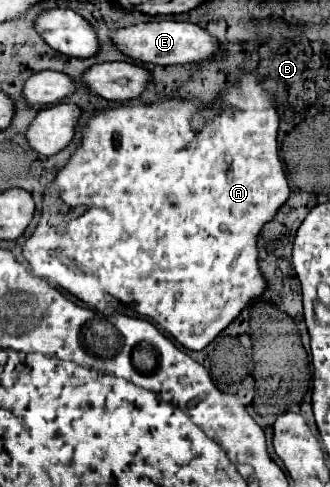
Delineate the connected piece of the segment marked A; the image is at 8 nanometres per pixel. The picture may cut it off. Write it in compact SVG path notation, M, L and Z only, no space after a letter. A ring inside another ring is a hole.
M243 76L237 86L233 86L227 96L219 98L215 104L195 106L193 102L163 100L157 104L133 104L115 106L89 120L85 136L77 152L59 170L53 182L53 206L43 206L43 216L37 230L23 244L23 254L31 264L35 276L47 278L49 282L65 288L79 300L91 304L99 312L107 312L107 296L121 302L137 302L139 314L147 320L155 320L165 332L169 332L187 350L203 350L229 322L233 322L239 312L265 290L265 280L257 266L257 236L265 222L269 222L277 208L289 196L289 184L281 160L277 156L277 126L279 118L275 112L275 102L271 94L257 84L255 76Z

